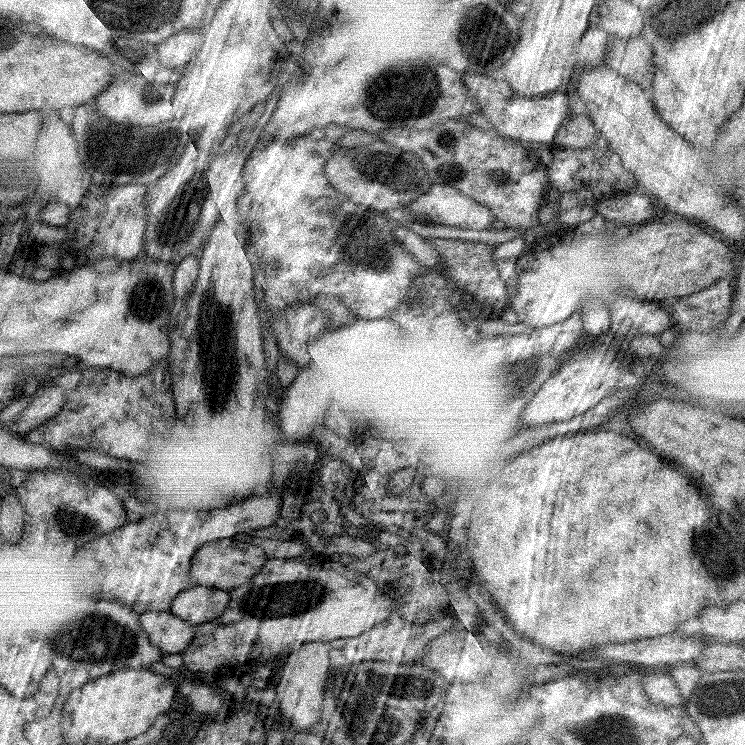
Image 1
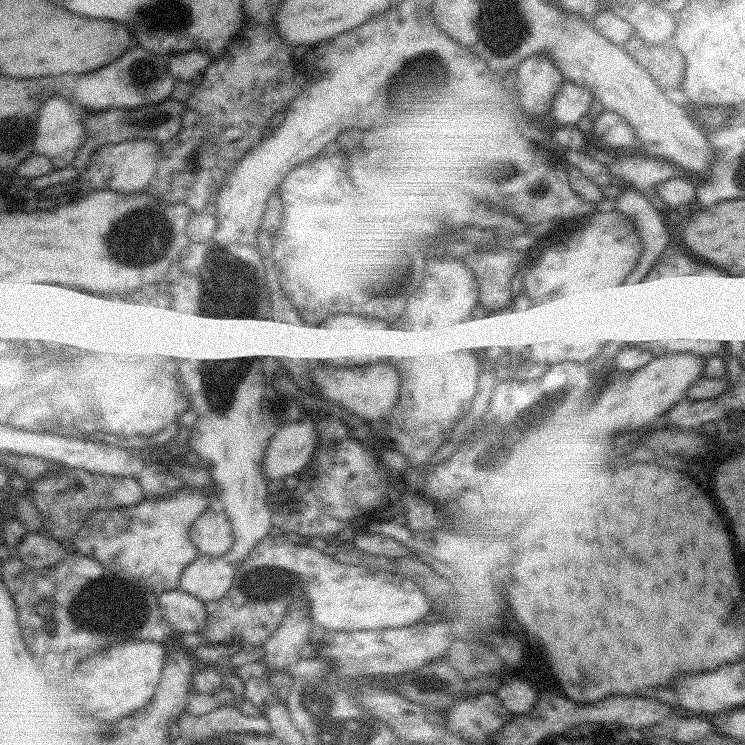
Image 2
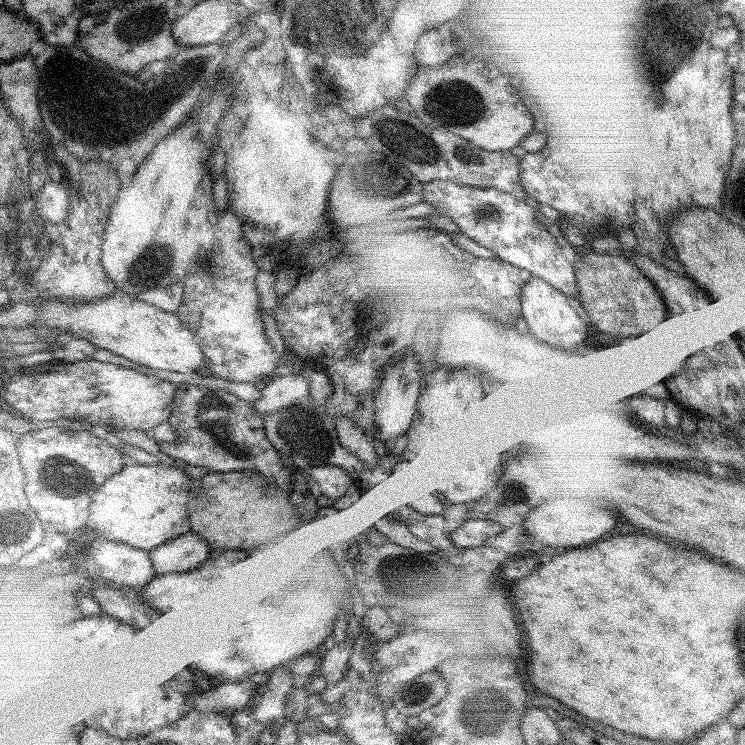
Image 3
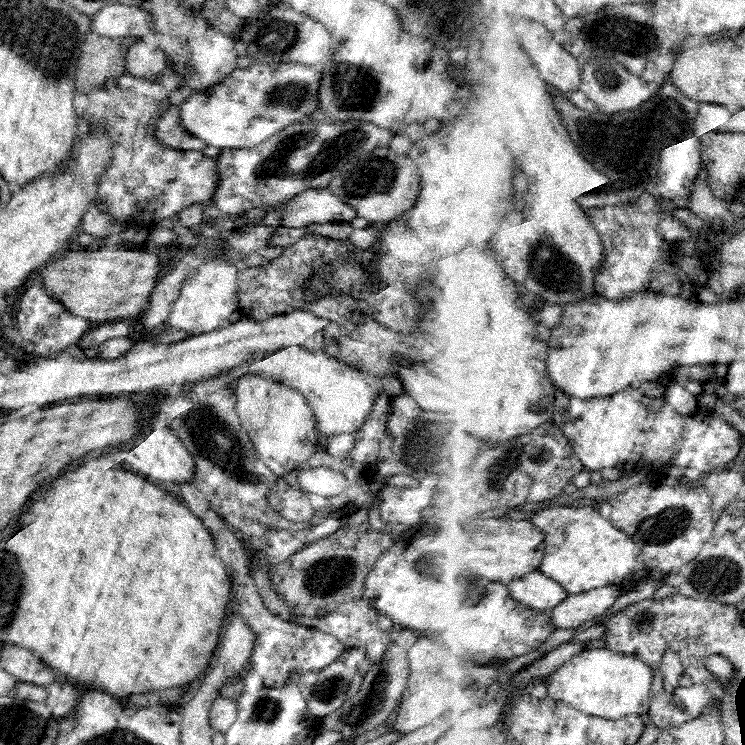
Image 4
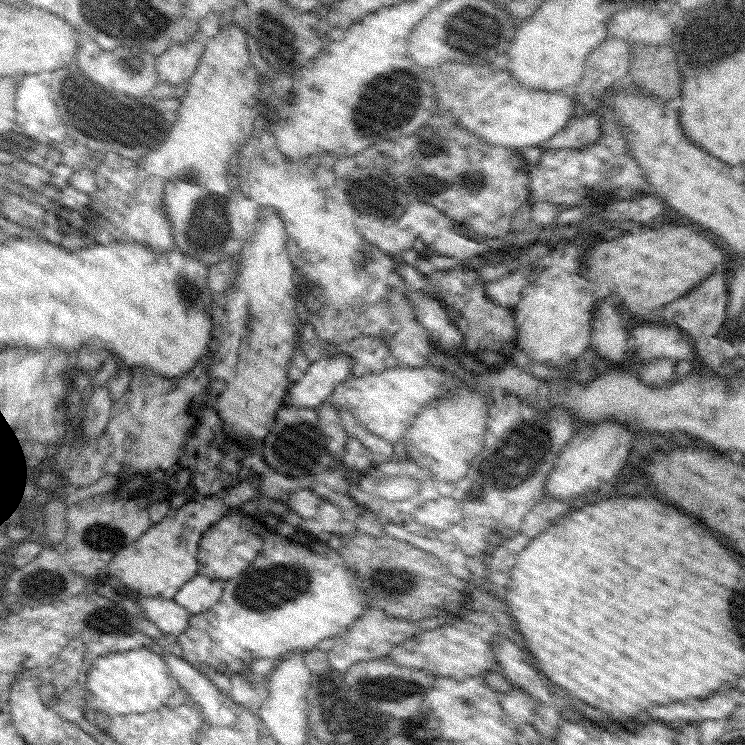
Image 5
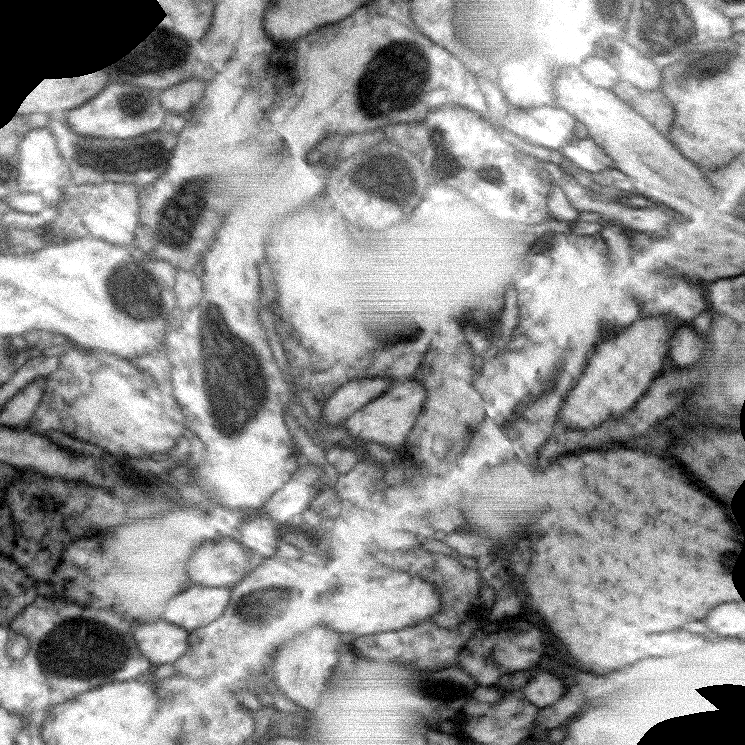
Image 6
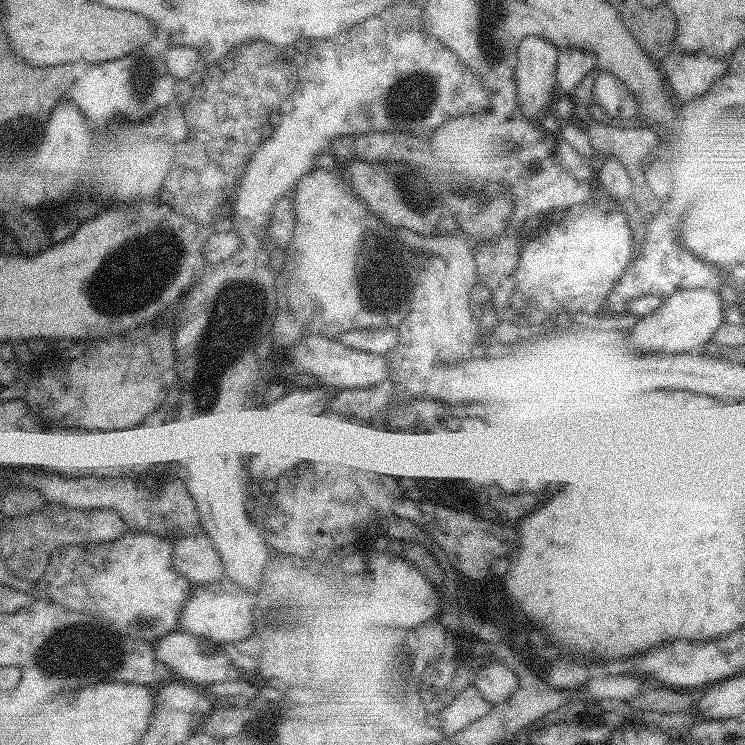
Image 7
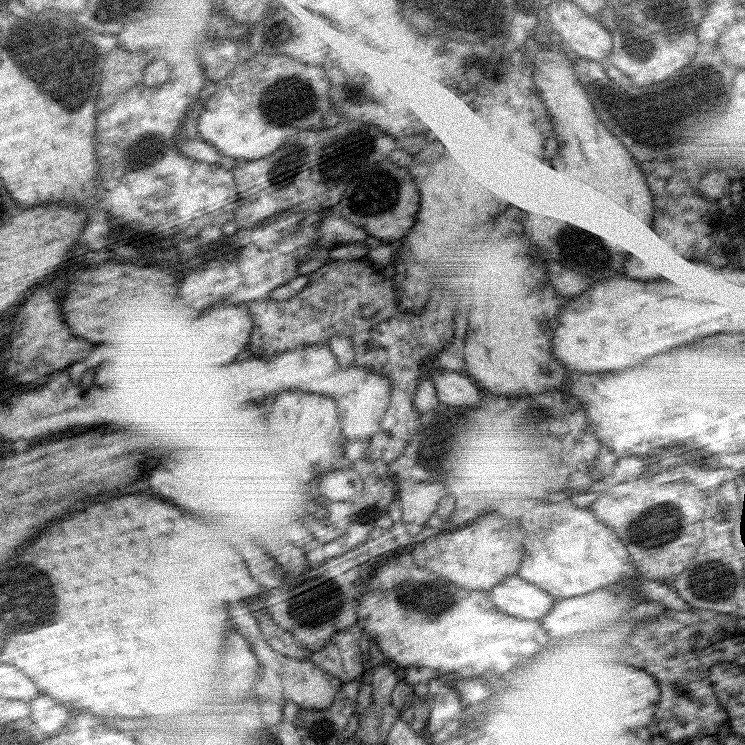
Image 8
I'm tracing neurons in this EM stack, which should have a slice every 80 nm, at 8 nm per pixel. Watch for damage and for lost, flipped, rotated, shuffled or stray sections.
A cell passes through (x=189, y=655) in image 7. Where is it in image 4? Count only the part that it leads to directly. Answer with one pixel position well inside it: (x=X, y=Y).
(x=575, y=611)

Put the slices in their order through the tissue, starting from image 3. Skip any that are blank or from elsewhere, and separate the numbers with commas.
3, 8, 4, 5, 1, 6, 2, 7

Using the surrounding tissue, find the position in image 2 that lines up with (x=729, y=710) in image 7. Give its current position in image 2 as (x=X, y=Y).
(x=735, y=736)

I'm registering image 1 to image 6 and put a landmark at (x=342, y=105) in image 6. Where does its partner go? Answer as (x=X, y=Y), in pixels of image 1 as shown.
(x=350, y=103)

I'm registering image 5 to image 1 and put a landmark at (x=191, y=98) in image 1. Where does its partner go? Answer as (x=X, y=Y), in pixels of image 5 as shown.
(x=190, y=121)

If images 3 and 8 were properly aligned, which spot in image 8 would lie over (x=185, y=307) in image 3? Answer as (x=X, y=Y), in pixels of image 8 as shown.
(x=554, y=297)

